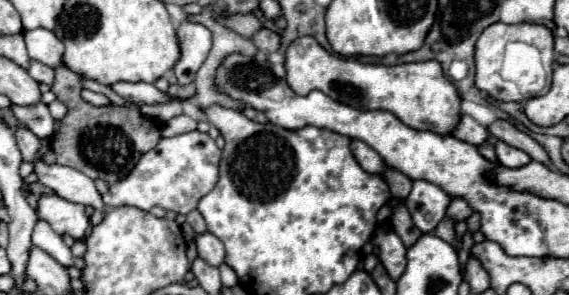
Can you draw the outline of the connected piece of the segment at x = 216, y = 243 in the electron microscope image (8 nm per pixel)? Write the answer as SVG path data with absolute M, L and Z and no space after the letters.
M204 232L196 236L196 246L198 246L198 256L202 256L206 262L220 266L224 262L224 244L212 234L212 232Z

